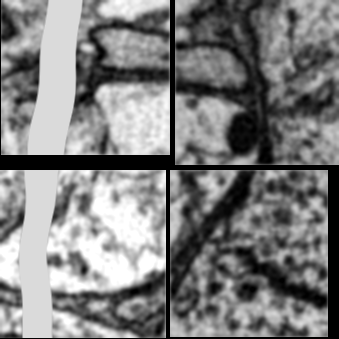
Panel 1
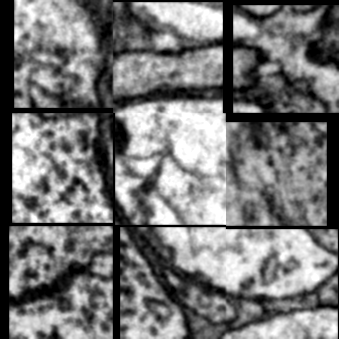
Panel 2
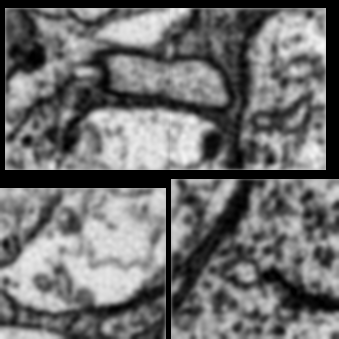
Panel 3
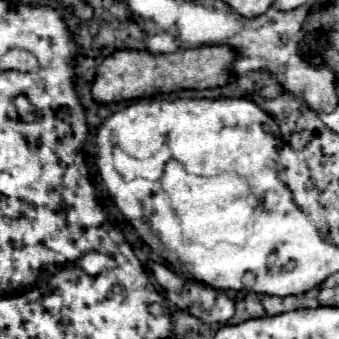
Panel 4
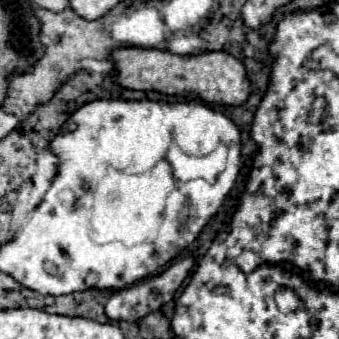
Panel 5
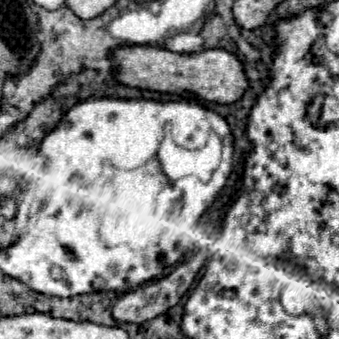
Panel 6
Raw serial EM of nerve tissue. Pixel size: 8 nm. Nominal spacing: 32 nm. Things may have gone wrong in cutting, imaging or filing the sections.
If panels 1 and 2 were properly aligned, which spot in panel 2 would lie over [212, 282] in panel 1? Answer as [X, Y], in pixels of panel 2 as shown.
[128, 285]

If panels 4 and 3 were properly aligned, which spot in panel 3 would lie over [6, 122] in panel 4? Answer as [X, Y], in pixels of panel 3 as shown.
[319, 130]

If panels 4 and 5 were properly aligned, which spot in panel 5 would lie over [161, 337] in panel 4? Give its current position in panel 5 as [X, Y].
[177, 337]

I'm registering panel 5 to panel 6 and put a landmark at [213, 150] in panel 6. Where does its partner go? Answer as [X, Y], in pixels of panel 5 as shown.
[219, 153]

